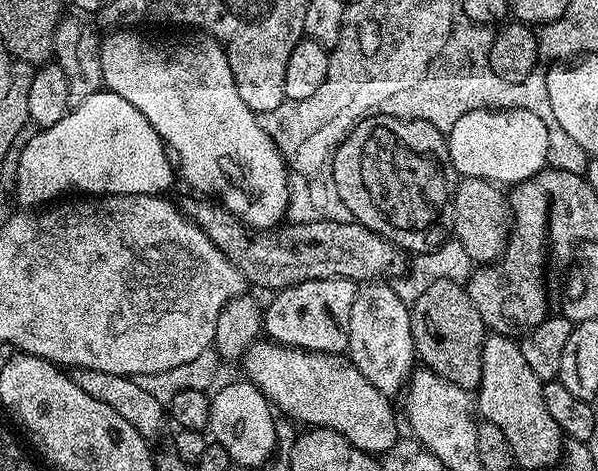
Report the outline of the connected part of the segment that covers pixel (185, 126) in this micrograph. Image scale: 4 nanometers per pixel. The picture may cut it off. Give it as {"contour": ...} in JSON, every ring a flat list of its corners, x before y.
{"contour":[[121,27,109,31,101,41,103,79,110,90,127,99,127,103,141,106,151,127,157,129,179,166,179,173,193,190,210,198,220,198,219,203,227,212,240,217,242,223,252,229,278,228,289,212,287,184,289,171,277,152,277,145,267,131,263,131,258,114,243,103,235,87,235,79,229,73,227,55,221,44,211,36,197,35,194,41,152,41,141,31]]}

